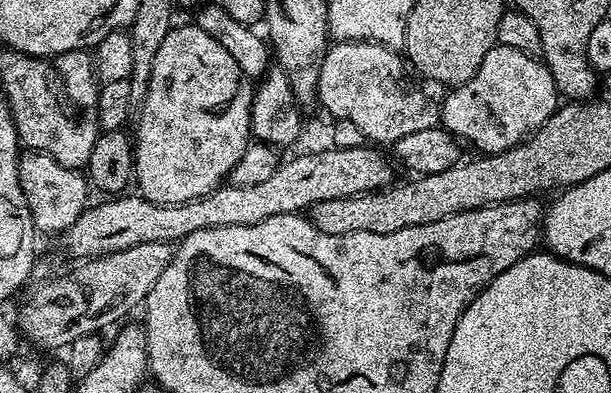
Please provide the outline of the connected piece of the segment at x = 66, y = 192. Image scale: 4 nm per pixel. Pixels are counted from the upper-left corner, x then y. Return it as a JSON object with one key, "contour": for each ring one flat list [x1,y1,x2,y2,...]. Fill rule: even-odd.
{"contour":[[27,148,20,153,19,179,31,219,40,235,62,235,69,228,69,224,73,224,73,220,77,220,77,216,81,216,81,212,89,205,88,179,78,170,65,168,65,164,53,160,53,156,44,154,42,150]]}

